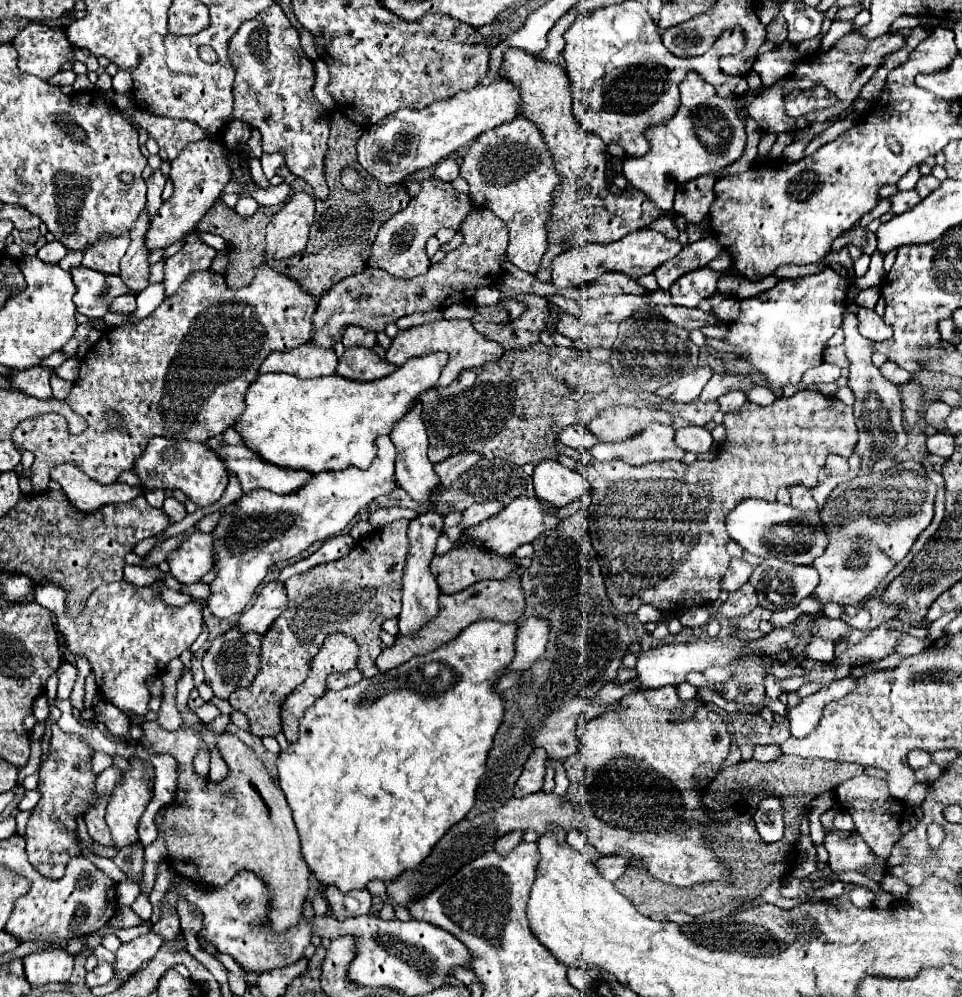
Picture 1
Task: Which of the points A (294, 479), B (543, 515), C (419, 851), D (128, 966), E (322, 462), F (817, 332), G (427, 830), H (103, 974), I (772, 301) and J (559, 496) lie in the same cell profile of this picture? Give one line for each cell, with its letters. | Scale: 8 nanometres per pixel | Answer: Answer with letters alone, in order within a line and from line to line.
A
B
C G
D
E
F I
H
J

